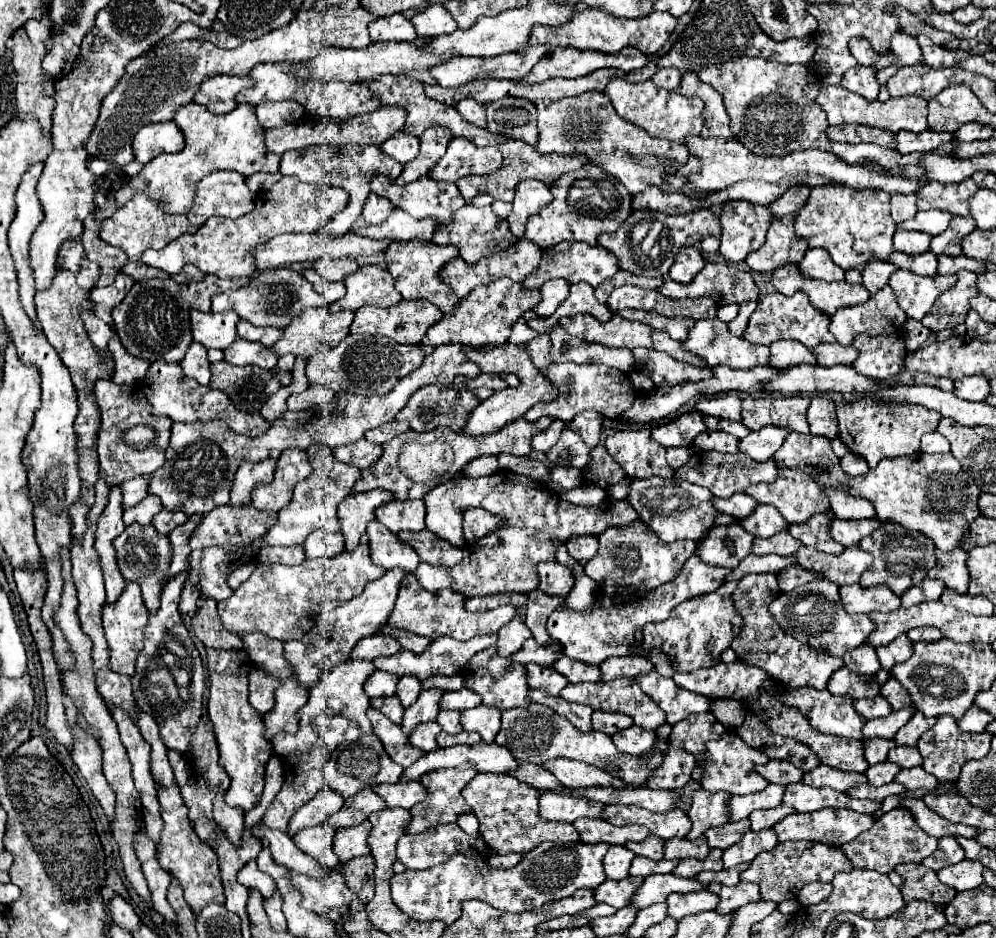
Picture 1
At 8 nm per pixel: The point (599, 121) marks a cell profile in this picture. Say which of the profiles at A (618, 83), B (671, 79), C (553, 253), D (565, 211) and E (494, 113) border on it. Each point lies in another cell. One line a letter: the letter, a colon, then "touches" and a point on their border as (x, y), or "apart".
A: touches (638, 125)
B: apart
C: apart
D: touches (613, 177)
E: touches (536, 126)

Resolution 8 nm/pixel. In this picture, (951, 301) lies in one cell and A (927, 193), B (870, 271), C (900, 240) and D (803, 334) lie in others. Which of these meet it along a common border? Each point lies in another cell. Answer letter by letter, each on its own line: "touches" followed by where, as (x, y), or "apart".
A: apart
B: apart
C: apart
D: apart

